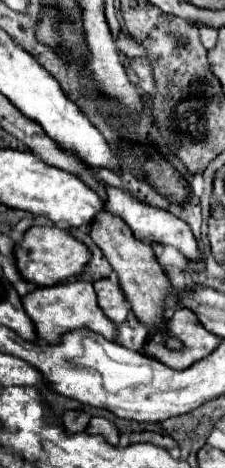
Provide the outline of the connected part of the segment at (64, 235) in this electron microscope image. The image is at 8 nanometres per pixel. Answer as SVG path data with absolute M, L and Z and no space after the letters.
M46 225L46 227L30 227L24 233L24 241L16 245L16 265L20 275L36 285L54 285L58 281L72 281L76 275L84 271L88 261L92 259L90 249L74 239L68 231L56 227L56 225Z

